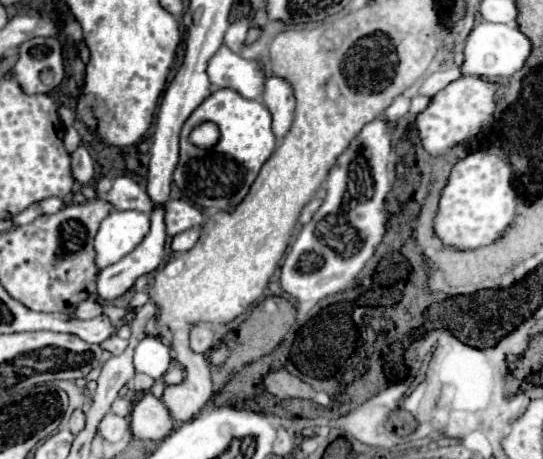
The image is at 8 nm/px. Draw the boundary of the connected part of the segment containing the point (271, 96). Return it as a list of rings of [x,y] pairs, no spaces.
[[[268,78],[266,80],[266,88],[262,94],[262,102],[266,104],[266,108],[272,114],[272,130],[276,134],[276,138],[284,138],[290,130],[292,118],[294,118],[294,94],[292,94],[292,86],[288,86],[288,82],[284,82],[282,78]]]

